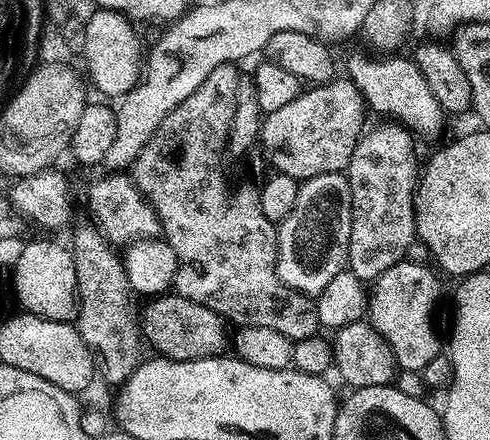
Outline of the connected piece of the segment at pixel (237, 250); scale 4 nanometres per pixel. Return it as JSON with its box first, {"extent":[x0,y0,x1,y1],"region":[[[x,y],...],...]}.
{"extent":[132,63,320,342],"region":[[[237,63],[216,66],[216,70],[212,70],[212,74],[208,74],[208,78],[204,78],[204,82],[200,82],[198,89],[188,98],[184,98],[184,102],[180,102],[180,106],[176,106],[176,110],[172,110],[172,114],[168,114],[164,118],[164,122],[158,127],[156,134],[152,134],[148,146],[144,146],[144,150],[140,150],[140,154],[134,159],[132,165],[133,181],[138,185],[143,195],[152,203],[154,209],[156,209],[161,220],[161,231],[164,239],[167,244],[172,246],[172,250],[176,250],[178,255],[178,262],[181,268],[176,277],[177,295],[188,298],[192,302],[200,302],[200,306],[208,306],[208,310],[212,310],[217,316],[221,316],[223,320],[238,328],[264,326],[267,330],[276,330],[280,334],[284,334],[284,338],[288,338],[292,342],[303,340],[304,338],[312,338],[319,335],[320,332],[318,310],[315,301],[311,297],[307,296],[305,292],[298,292],[294,288],[289,288],[280,278],[278,273],[277,227],[271,220],[258,216],[252,210],[238,209],[238,212],[235,212],[235,210],[227,208],[225,201],[222,200],[222,181],[220,181],[218,174],[218,155],[227,151],[229,130],[233,126],[233,114],[236,112],[236,92],[244,78],[243,73],[238,73],[238,68],[239,65]]]}

